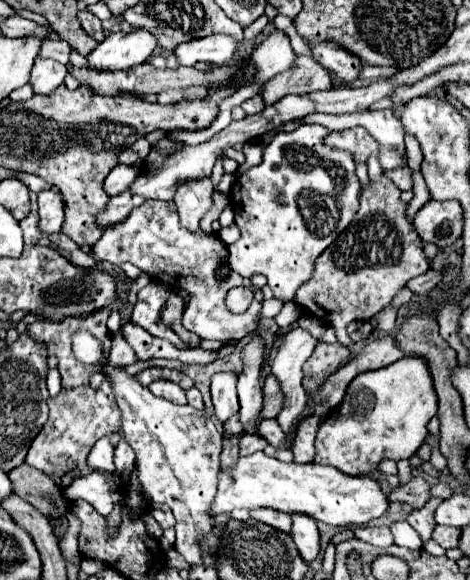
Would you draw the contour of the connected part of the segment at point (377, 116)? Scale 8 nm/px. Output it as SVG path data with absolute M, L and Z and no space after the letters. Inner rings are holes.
M404 104L376 110L376 112L358 112L358 114L312 114L306 116L306 122L318 122L332 130L346 130L352 126L364 126L370 136L380 144L380 166L384 172L404 166L406 148L404 148L404 128L400 122L400 112L404 110Z

